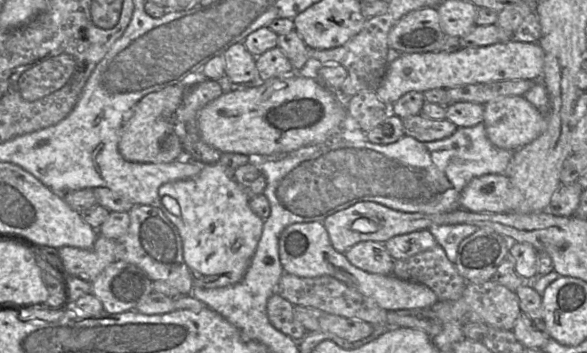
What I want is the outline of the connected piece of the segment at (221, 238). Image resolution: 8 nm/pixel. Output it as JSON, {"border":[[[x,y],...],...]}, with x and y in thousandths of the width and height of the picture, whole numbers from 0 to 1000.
{"border":[[[373,459],[349,467],[329,504],[286,516],[269,535],[264,584],[300,640],[329,813],[375,816],[409,799],[436,711],[450,623],[426,589],[428,567]]]}

